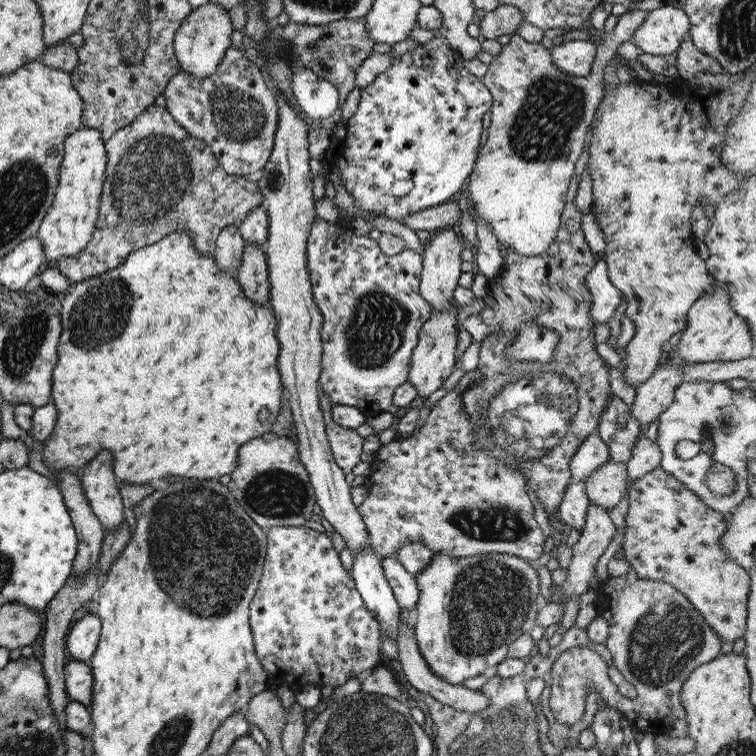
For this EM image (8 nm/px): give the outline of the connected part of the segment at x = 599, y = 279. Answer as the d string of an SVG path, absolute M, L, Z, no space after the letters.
M595 261L586 274L586 287L592 298L589 316L594 323L606 323L617 310L622 294L609 282L606 264Z

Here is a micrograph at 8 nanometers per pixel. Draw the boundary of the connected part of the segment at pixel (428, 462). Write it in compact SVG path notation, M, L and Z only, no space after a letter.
M453 388L440 400L437 400L435 405L428 410L427 418L425 418L423 426L421 426L415 434L409 436L407 439L401 439L400 441L392 440L387 445L383 444L373 453L373 458L371 462L369 462L371 471L365 481L367 494L363 502L357 507L357 510L359 511L361 522L365 524L365 530L369 533L368 543L370 544L370 549L379 558L394 557L395 551L402 544L408 543L409 541L422 542L429 550L432 550L433 553L441 551L453 558L482 556L489 552L513 554L513 556L526 560L537 560L537 558L541 556L546 538L543 536L543 532L539 530L539 526L533 517L533 506L531 505L532 497L529 493L526 478L520 472L511 470L509 464L505 464L505 462L501 462L501 460L495 460L495 458L489 456L487 452L481 452L479 446L477 446L477 442L475 442L476 438L474 436L473 424L467 422L467 418L465 418L465 412L463 412L463 406L461 406L460 394Z

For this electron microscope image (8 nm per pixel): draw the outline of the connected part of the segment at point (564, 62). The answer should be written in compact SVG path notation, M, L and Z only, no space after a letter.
M565 40L549 50L551 61L557 68L572 75L587 76L595 57L591 40Z

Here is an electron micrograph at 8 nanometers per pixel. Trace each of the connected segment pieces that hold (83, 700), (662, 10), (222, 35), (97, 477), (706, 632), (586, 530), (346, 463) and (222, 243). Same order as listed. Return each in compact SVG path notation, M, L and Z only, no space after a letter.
M73 661L64 666L64 691L69 700L90 709L92 703L92 674L86 662Z
M664 3L647 12L645 20L630 37L640 53L653 56L676 54L679 44L688 38L689 21L679 6Z
M211 1L205 2L196 9L193 9L179 25L173 37L173 53L178 60L180 70L188 72L194 77L205 78L211 74L233 42L234 36L231 36L231 22L227 15L227 10L222 6L216 5Z
M101 450L79 470L82 493L89 503L93 516L101 524L103 534L117 530L124 521L119 482L111 470L111 454Z
M631 568L619 577L608 577L599 582L596 593L596 614L608 624L609 629L602 648L609 652L614 668L636 690L635 698L627 700L627 704L621 704L621 708L615 708L624 714L633 727L642 731L649 730L655 736L660 733L666 735L673 722L686 717L685 709L680 705L683 681L696 666L719 655L722 642L717 634L711 632L701 614L676 588L666 582L639 578Z
M593 503L588 504L584 526L580 532L579 539L571 545L571 562L565 568L567 570L567 577L565 577L565 581L561 585L554 585L555 601L564 604L569 599L569 595L579 597L583 592L588 590L587 583L594 575L594 564L597 562L599 556L603 554L603 551L607 548L607 544L611 542L614 536L613 524L611 524L607 513L608 510L605 510L603 507L598 507Z
M322 391L319 393L319 409L325 426L326 439L330 447L333 463L337 465L344 474L347 474L353 466L360 462L361 444L363 439L355 430L347 430L337 426L331 420L331 402L329 396Z
M233 225L223 227L217 235L214 252L212 253L217 268L220 271L229 271L235 276L246 243L238 227Z

